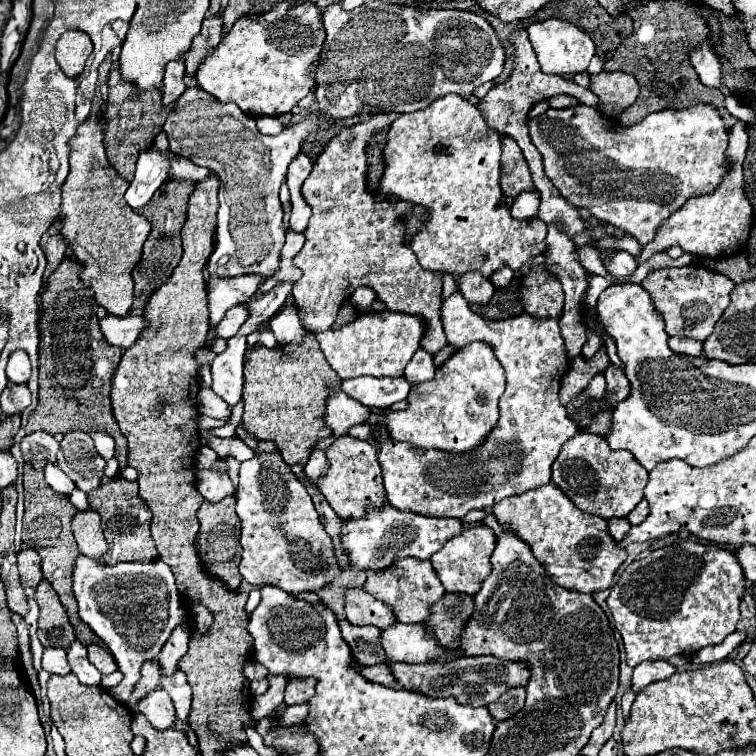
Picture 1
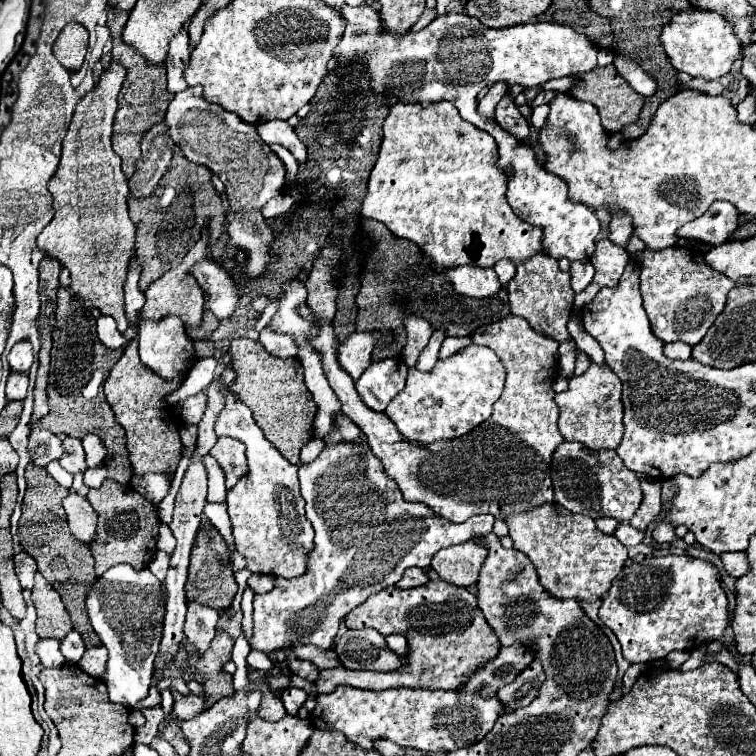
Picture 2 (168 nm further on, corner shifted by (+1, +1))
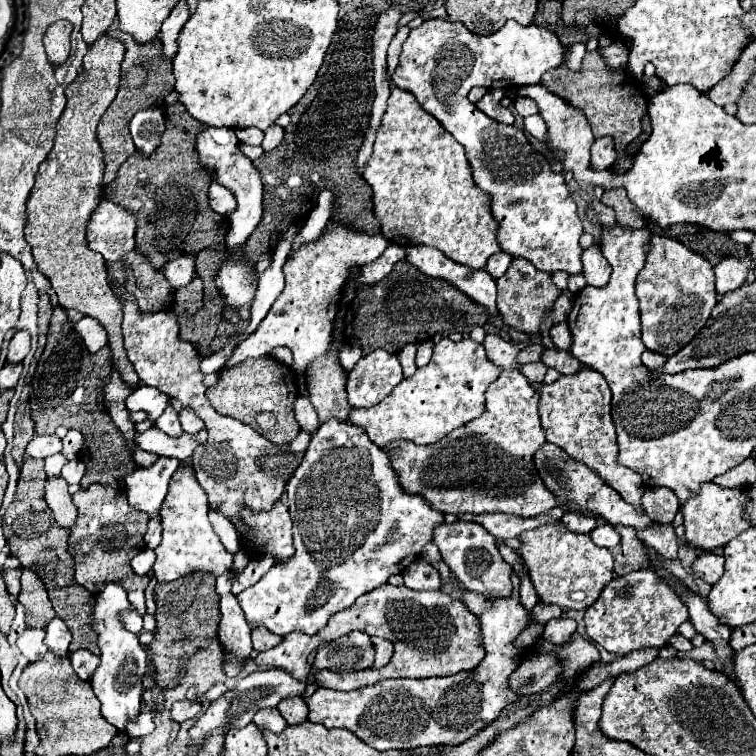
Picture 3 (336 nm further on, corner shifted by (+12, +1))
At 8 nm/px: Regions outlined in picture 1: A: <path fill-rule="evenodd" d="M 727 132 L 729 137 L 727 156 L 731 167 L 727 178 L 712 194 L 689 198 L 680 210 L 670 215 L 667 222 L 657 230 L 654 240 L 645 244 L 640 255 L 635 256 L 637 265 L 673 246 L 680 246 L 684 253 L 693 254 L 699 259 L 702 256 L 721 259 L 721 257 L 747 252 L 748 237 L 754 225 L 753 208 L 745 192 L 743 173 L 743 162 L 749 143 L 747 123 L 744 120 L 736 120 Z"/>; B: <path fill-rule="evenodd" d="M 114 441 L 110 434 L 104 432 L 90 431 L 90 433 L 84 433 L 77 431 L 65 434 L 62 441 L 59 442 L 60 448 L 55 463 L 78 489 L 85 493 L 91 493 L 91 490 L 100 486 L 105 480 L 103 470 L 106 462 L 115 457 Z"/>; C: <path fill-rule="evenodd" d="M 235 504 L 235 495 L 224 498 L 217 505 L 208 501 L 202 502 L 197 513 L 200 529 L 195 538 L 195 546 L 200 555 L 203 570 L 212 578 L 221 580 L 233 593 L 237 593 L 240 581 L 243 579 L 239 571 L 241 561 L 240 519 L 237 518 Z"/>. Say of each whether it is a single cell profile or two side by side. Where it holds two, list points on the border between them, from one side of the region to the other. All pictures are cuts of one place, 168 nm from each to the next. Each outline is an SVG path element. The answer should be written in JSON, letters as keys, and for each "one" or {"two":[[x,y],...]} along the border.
{"A":"one","B":{"two":[[89,433],[88,435],[93,442],[94,449],[107,460]]},"C":"one"}

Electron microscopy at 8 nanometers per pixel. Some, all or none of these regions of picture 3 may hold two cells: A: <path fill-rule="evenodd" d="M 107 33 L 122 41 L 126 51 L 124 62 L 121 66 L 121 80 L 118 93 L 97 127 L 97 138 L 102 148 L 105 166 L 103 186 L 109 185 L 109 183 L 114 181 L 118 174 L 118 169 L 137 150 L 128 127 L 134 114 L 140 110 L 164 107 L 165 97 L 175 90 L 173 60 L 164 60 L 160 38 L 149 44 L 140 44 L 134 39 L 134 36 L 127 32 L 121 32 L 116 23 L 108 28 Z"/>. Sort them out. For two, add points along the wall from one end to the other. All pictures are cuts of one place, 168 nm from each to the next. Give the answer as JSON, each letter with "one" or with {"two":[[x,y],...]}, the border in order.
{"A":"one"}

